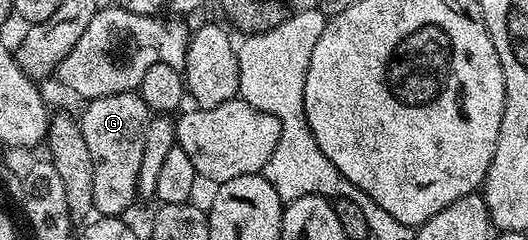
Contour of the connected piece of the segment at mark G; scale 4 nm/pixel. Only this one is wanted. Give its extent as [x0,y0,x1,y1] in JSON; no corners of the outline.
[79,91,151,217]

